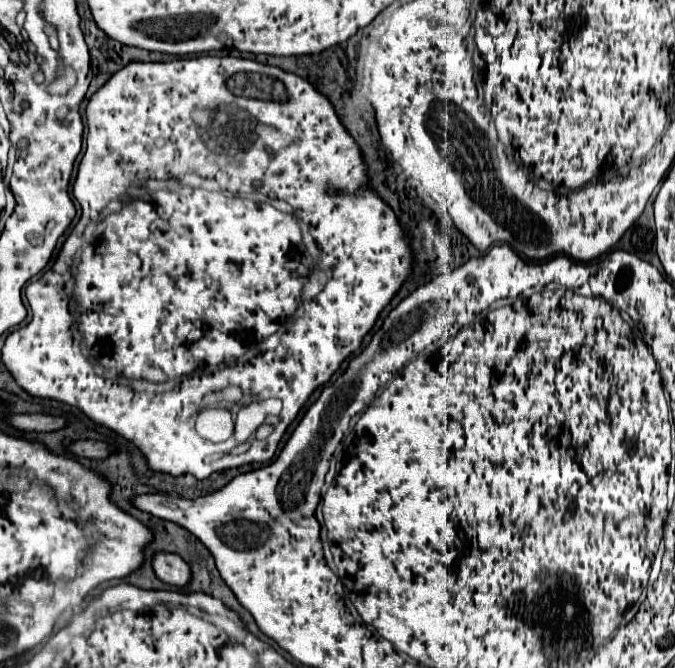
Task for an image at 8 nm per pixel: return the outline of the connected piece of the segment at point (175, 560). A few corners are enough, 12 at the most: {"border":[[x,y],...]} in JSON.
{"border":[[158,551],[152,567],[164,583],[184,587],[190,567],[180,555]]}

